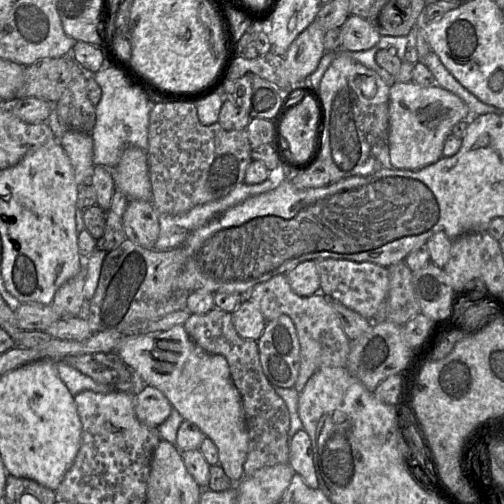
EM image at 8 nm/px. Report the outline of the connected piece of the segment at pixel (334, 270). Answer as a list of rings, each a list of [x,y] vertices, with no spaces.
[[[326,258],[314,261],[320,276],[321,293],[369,320],[376,319],[376,314],[386,300],[389,290],[389,274],[386,267],[371,262],[355,262],[347,259]]]

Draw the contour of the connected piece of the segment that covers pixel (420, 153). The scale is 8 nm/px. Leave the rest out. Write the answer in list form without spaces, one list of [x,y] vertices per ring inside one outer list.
[[[413,81],[397,82],[389,90],[388,145],[391,166],[417,170],[443,157],[445,139],[453,126],[471,117],[467,104],[440,86],[426,87]]]

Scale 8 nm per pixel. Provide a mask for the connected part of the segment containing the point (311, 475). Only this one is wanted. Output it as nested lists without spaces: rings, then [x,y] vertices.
[[[301,429],[290,439],[289,464],[313,489],[319,488],[311,438]]]

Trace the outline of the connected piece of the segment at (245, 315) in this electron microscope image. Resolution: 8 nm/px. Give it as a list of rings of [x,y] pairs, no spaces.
[[[245,297],[232,312],[232,318],[238,334],[244,339],[255,341],[260,338],[268,322],[257,305]]]

